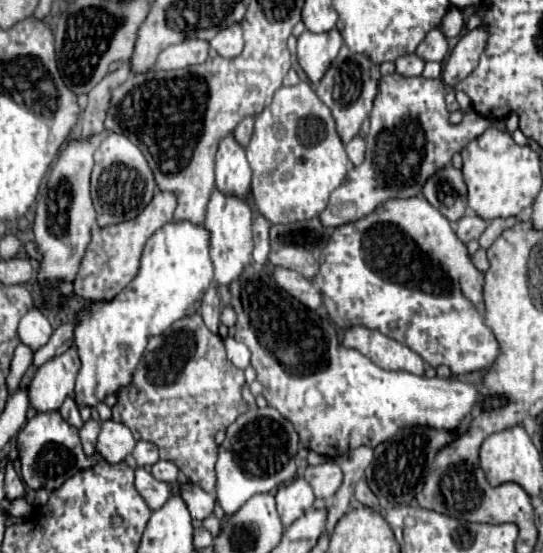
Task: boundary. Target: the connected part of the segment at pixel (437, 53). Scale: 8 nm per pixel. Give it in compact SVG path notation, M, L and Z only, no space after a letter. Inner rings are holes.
M433 29L427 33L425 41L417 47L417 55L423 59L423 61L443 61L449 53L449 45L447 45L447 39L445 35L439 31L439 29Z

